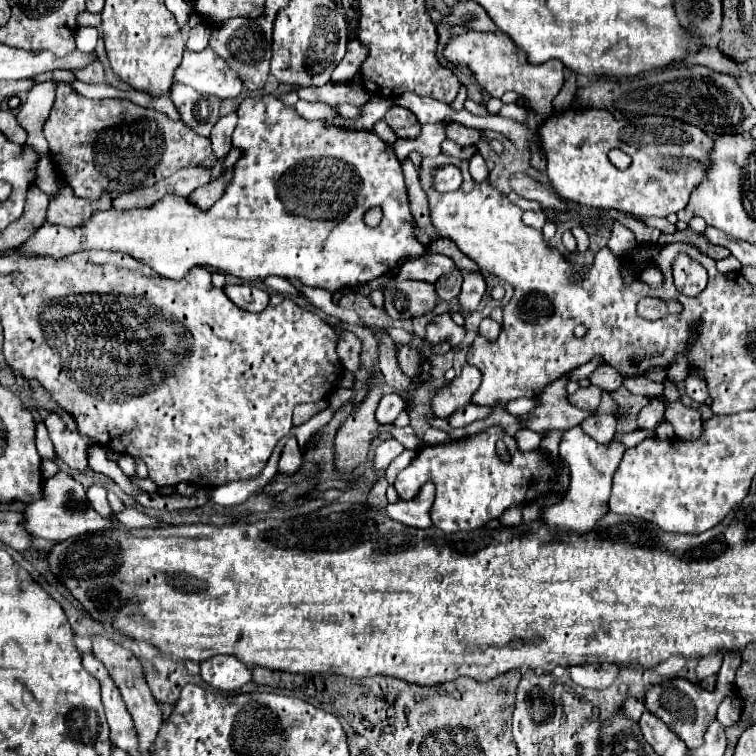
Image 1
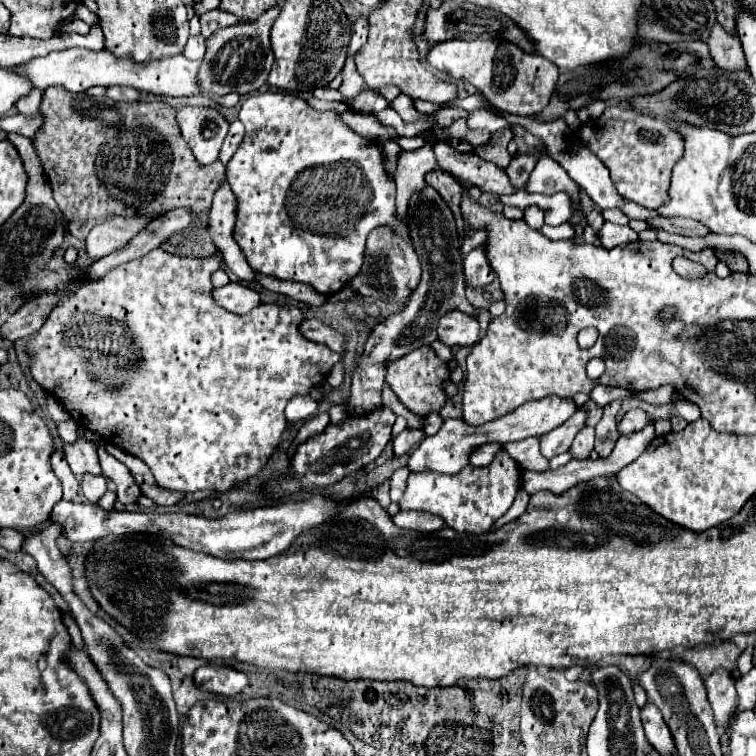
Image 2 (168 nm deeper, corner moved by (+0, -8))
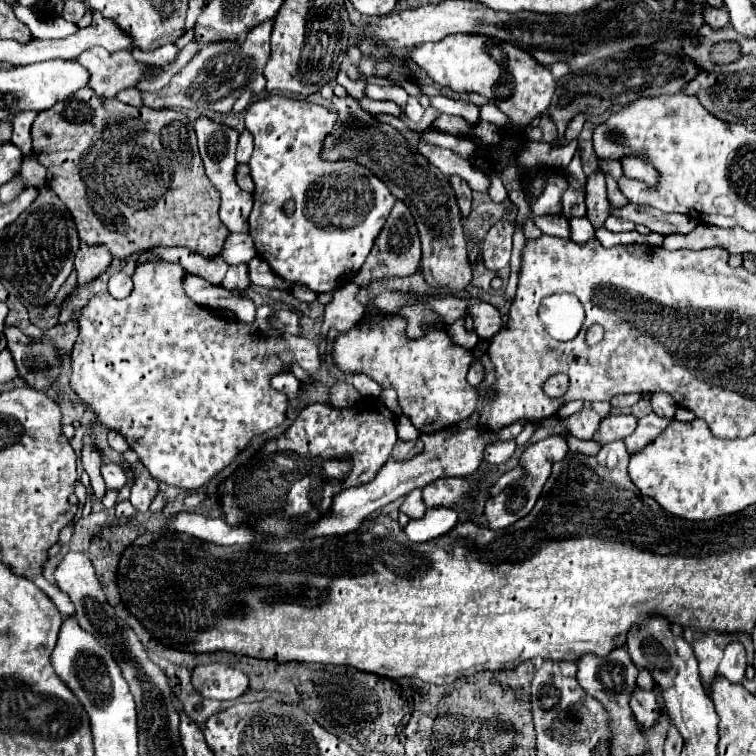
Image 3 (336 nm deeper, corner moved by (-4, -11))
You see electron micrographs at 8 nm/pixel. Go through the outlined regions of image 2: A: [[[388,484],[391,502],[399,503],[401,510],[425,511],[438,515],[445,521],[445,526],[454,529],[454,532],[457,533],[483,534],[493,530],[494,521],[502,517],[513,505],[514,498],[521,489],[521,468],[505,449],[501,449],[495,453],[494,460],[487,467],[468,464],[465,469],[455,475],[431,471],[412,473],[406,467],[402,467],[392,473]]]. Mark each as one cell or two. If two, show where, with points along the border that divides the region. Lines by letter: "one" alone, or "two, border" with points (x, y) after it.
A: two, border (411, 472), (408, 475), (406, 486), (399, 502)

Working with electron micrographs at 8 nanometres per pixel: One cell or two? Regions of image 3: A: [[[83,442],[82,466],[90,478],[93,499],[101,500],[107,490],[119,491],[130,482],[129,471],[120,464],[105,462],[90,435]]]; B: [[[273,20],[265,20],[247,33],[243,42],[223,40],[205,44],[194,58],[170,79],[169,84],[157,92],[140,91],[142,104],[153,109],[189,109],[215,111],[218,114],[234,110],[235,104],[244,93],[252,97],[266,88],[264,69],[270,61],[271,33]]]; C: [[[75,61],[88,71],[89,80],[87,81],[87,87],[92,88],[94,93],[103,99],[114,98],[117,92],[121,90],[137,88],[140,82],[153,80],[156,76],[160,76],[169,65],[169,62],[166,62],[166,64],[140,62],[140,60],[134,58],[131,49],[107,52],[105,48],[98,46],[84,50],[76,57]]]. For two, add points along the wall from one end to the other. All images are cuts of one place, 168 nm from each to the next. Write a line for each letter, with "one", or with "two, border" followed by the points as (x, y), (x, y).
A: two, border (104, 461), (100, 465), (100, 473), (107, 489)
B: one
C: one

